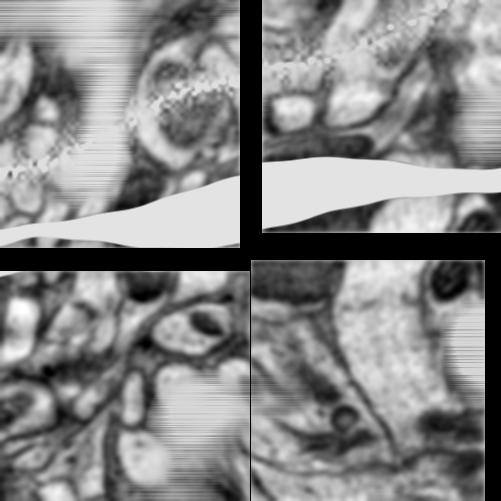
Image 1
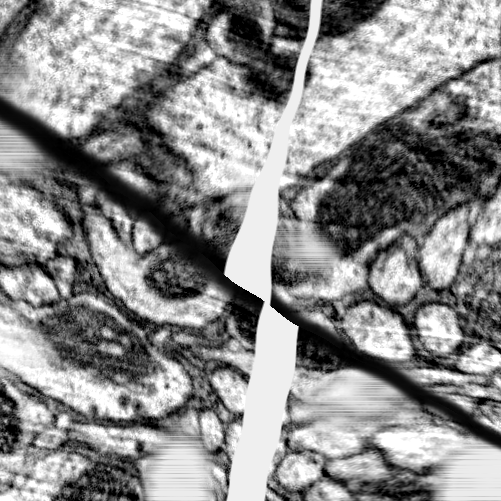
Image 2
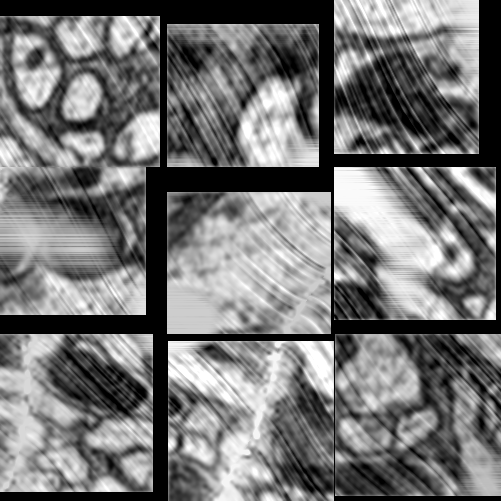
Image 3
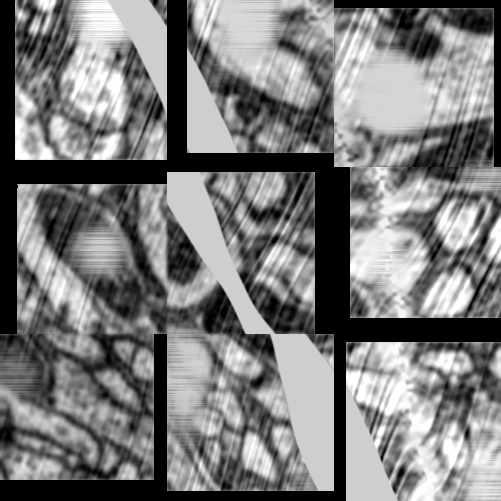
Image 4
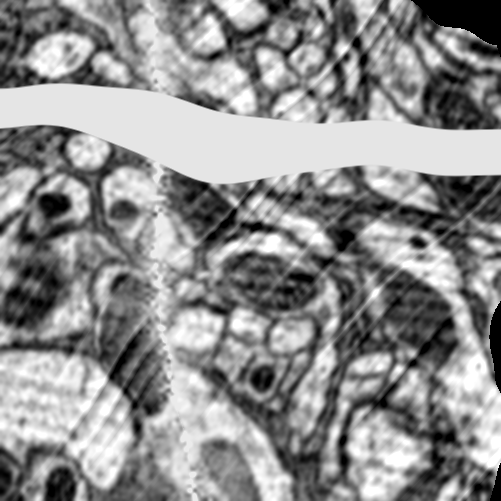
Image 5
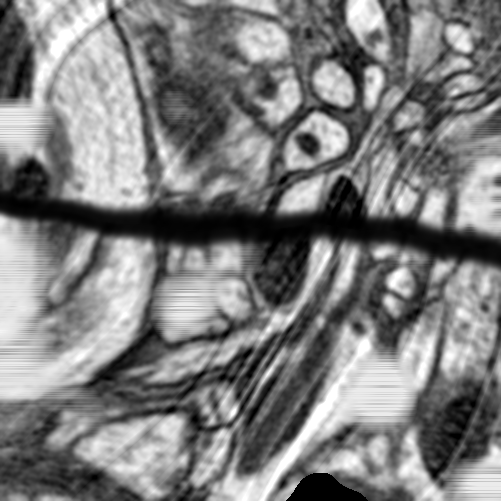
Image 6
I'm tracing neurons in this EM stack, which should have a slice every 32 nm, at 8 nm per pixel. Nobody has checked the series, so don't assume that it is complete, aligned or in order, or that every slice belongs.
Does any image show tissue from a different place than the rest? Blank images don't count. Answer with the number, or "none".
none

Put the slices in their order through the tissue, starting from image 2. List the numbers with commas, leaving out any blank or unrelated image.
2, 4, 3, 6, 5, 1

